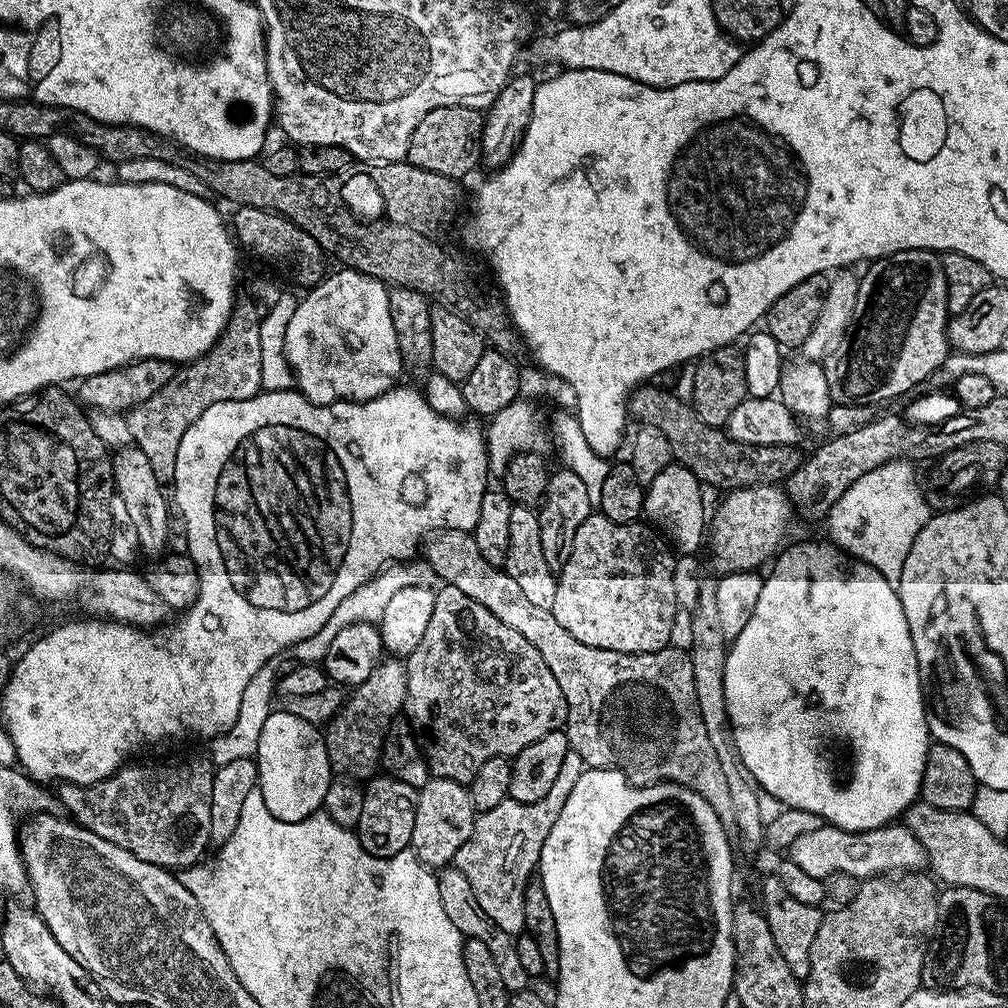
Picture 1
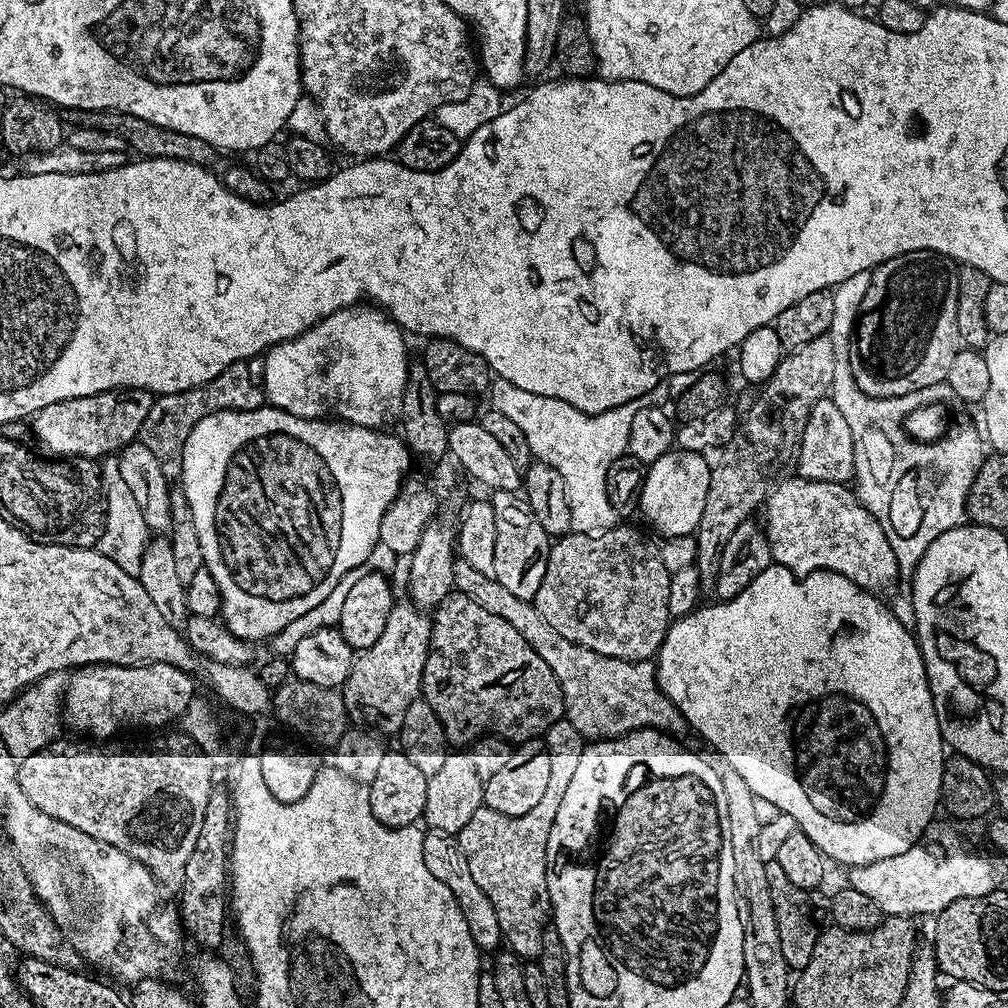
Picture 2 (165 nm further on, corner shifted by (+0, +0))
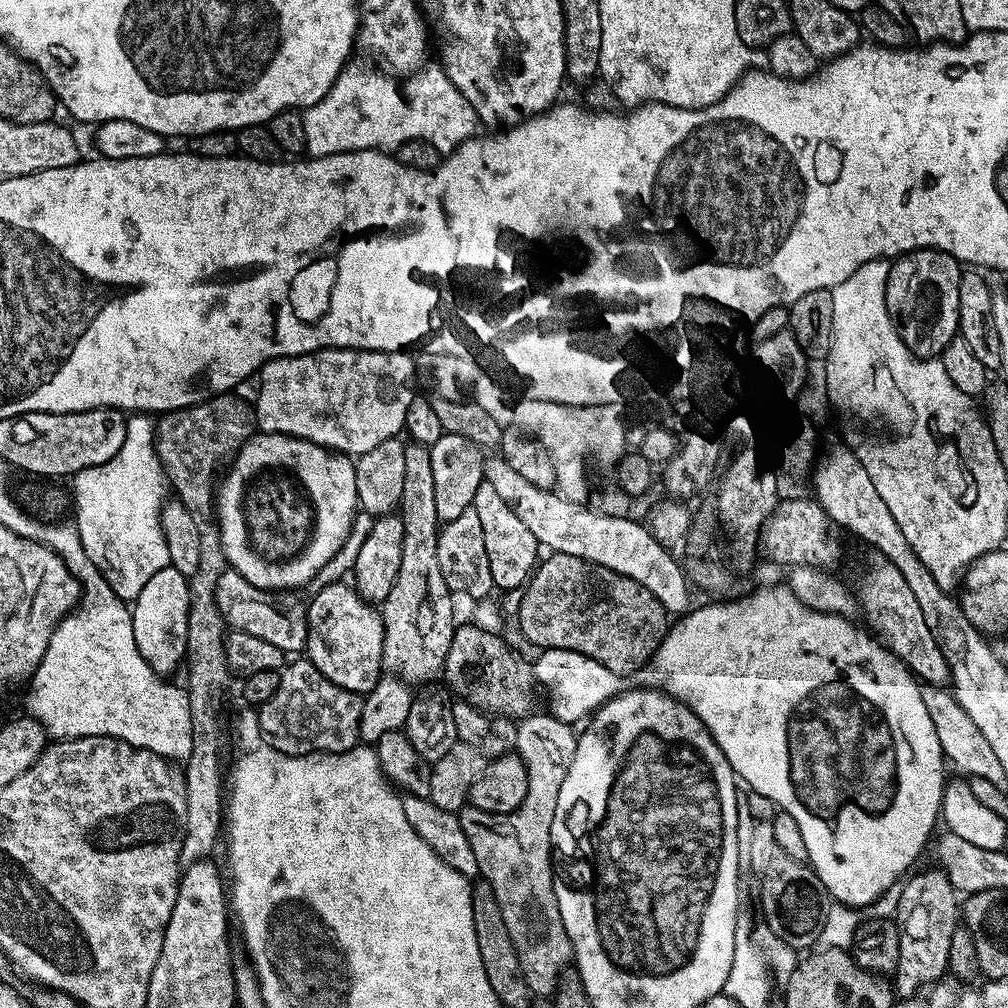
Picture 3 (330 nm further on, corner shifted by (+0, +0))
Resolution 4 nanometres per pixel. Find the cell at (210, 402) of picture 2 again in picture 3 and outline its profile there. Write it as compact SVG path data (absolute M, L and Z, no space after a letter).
M235 394L210 396L202 404L193 404L190 408L177 408L175 412L163 413L155 421L154 435L156 437L156 453L160 465L164 468L170 488L175 499L180 500L187 513L193 518L195 529L198 530L199 561L198 568L188 582L189 606L186 618L186 669L188 668L188 683L186 689L189 696L189 706L186 715L191 719L193 730L193 745L186 753L188 765L183 765L184 785L186 786L186 818L184 819L184 838L180 851L180 863L187 866L199 860L209 859L216 848L216 839L221 839L222 825L226 820L226 782L220 778L220 739L224 736L224 728L220 725L220 699L224 696L224 687L230 681L228 663L224 653L224 637L226 625L222 614L216 605L214 590L218 586L218 574L226 567L224 553L220 551L220 526L216 518L217 477L212 477L216 464L227 461L235 456L244 441L254 432L254 408L249 401Z

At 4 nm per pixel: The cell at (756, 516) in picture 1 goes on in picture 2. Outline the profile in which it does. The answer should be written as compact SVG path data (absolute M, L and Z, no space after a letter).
M796 474L791 478L785 478L769 494L762 505L763 512L764 537L772 547L773 561L789 568L797 577L803 578L812 572L837 572L850 578L850 582L854 582L859 588L865 588L873 594L884 594L892 583L897 583L900 567L890 538L884 533L884 527L880 525L878 518L874 518L874 514L866 510L860 497L848 484L818 482Z

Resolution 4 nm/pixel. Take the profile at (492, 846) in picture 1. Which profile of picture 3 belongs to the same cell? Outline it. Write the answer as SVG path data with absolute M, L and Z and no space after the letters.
M529 714L523 717L516 726L514 752L523 760L524 768L528 771L528 797L524 799L522 806L504 816L495 816L465 806L460 809L458 815L462 822L462 830L466 830L466 838L470 841L470 850L474 850L474 858L478 858L480 876L486 882L490 882L490 890L494 890L494 898L498 898L498 910L502 910L506 931L510 933L510 942L514 942L514 950L524 971L528 991L533 997L548 998L556 991L558 978L574 960L572 943L566 934L566 926L562 926L562 914L558 910L558 898L554 894L552 823L554 806L558 806L558 790L562 790L562 782L566 782L570 762L574 762L578 736L573 725L562 722L550 714L536 715Z

